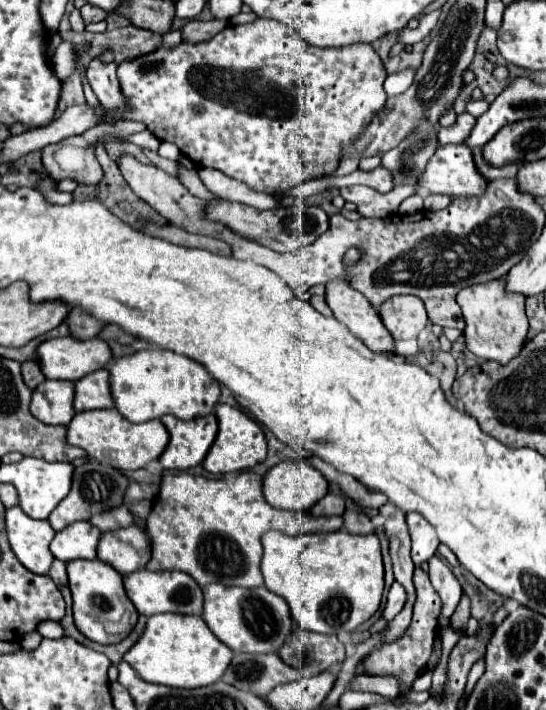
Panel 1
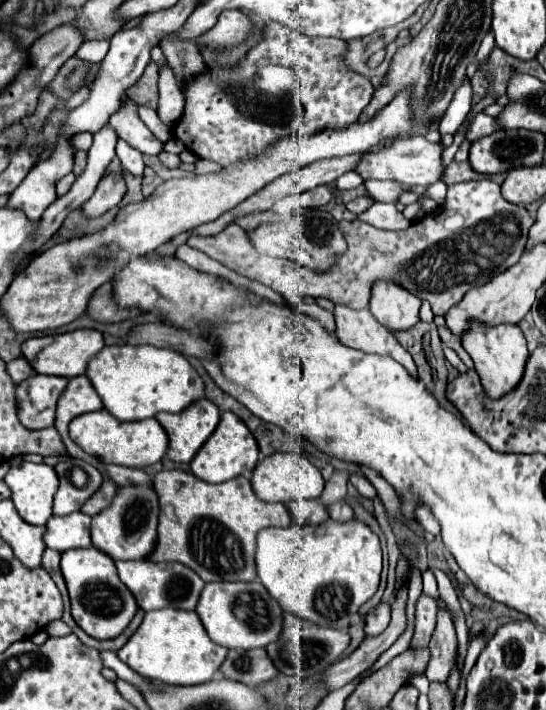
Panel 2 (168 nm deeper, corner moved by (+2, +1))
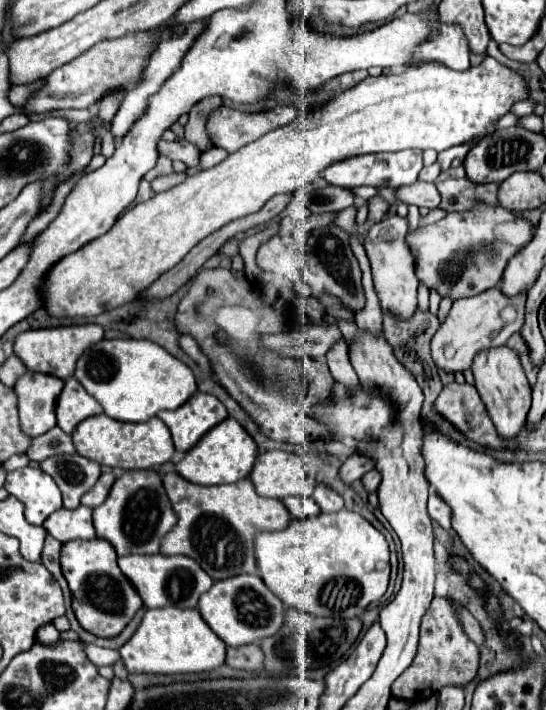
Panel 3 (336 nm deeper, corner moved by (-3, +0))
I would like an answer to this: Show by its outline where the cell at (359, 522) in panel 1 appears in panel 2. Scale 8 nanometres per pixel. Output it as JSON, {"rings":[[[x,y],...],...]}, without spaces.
{"rings":[[[345,501],[331,503],[327,509],[329,509],[329,517],[335,519],[335,521],[349,521],[349,519],[353,519],[353,509]]]}

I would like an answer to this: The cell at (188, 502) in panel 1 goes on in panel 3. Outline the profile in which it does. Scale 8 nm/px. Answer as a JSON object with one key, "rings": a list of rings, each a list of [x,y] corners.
{"rings":[[[168,472],[164,476],[164,488],[178,522],[162,540],[160,554],[188,556],[196,560],[212,580],[224,580],[238,574],[256,574],[254,536],[264,530],[284,530],[284,526],[292,520],[288,508],[280,500],[260,498],[248,478],[234,484],[200,486],[184,480],[178,472]]]}

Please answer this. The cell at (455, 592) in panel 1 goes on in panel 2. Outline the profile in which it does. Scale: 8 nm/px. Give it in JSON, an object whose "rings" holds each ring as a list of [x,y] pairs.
{"rings":[[[443,609],[437,613],[437,627],[433,631],[431,643],[431,661],[427,665],[427,679],[433,683],[447,683],[451,669],[457,659],[457,635],[451,621],[451,615]]]}

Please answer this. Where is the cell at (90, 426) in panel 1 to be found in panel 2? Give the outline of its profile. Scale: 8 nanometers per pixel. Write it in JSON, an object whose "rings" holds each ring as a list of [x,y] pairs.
{"rings":[[[105,409],[75,417],[69,425],[69,435],[85,453],[99,457],[105,463],[115,463],[115,465],[125,465],[125,467],[153,465],[167,451],[167,433],[155,419],[123,423],[111,417]]]}

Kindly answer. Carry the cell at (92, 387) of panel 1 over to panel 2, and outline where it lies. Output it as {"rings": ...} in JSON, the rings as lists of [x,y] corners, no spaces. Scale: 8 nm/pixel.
{"rings":[[[77,375],[73,379],[69,379],[69,385],[67,389],[63,391],[63,395],[59,397],[57,401],[57,415],[55,415],[55,427],[59,429],[59,435],[63,437],[63,443],[67,447],[67,451],[71,453],[71,457],[81,457],[85,461],[89,461],[89,464],[93,465],[101,472],[105,480],[111,481],[106,475],[106,471],[103,467],[104,463],[95,458],[85,455],[69,437],[67,433],[67,425],[71,419],[83,415],[83,413],[91,413],[91,411],[99,411],[103,409],[103,403],[99,399],[99,395],[95,393],[93,385],[89,383],[89,379],[85,375]]]}

